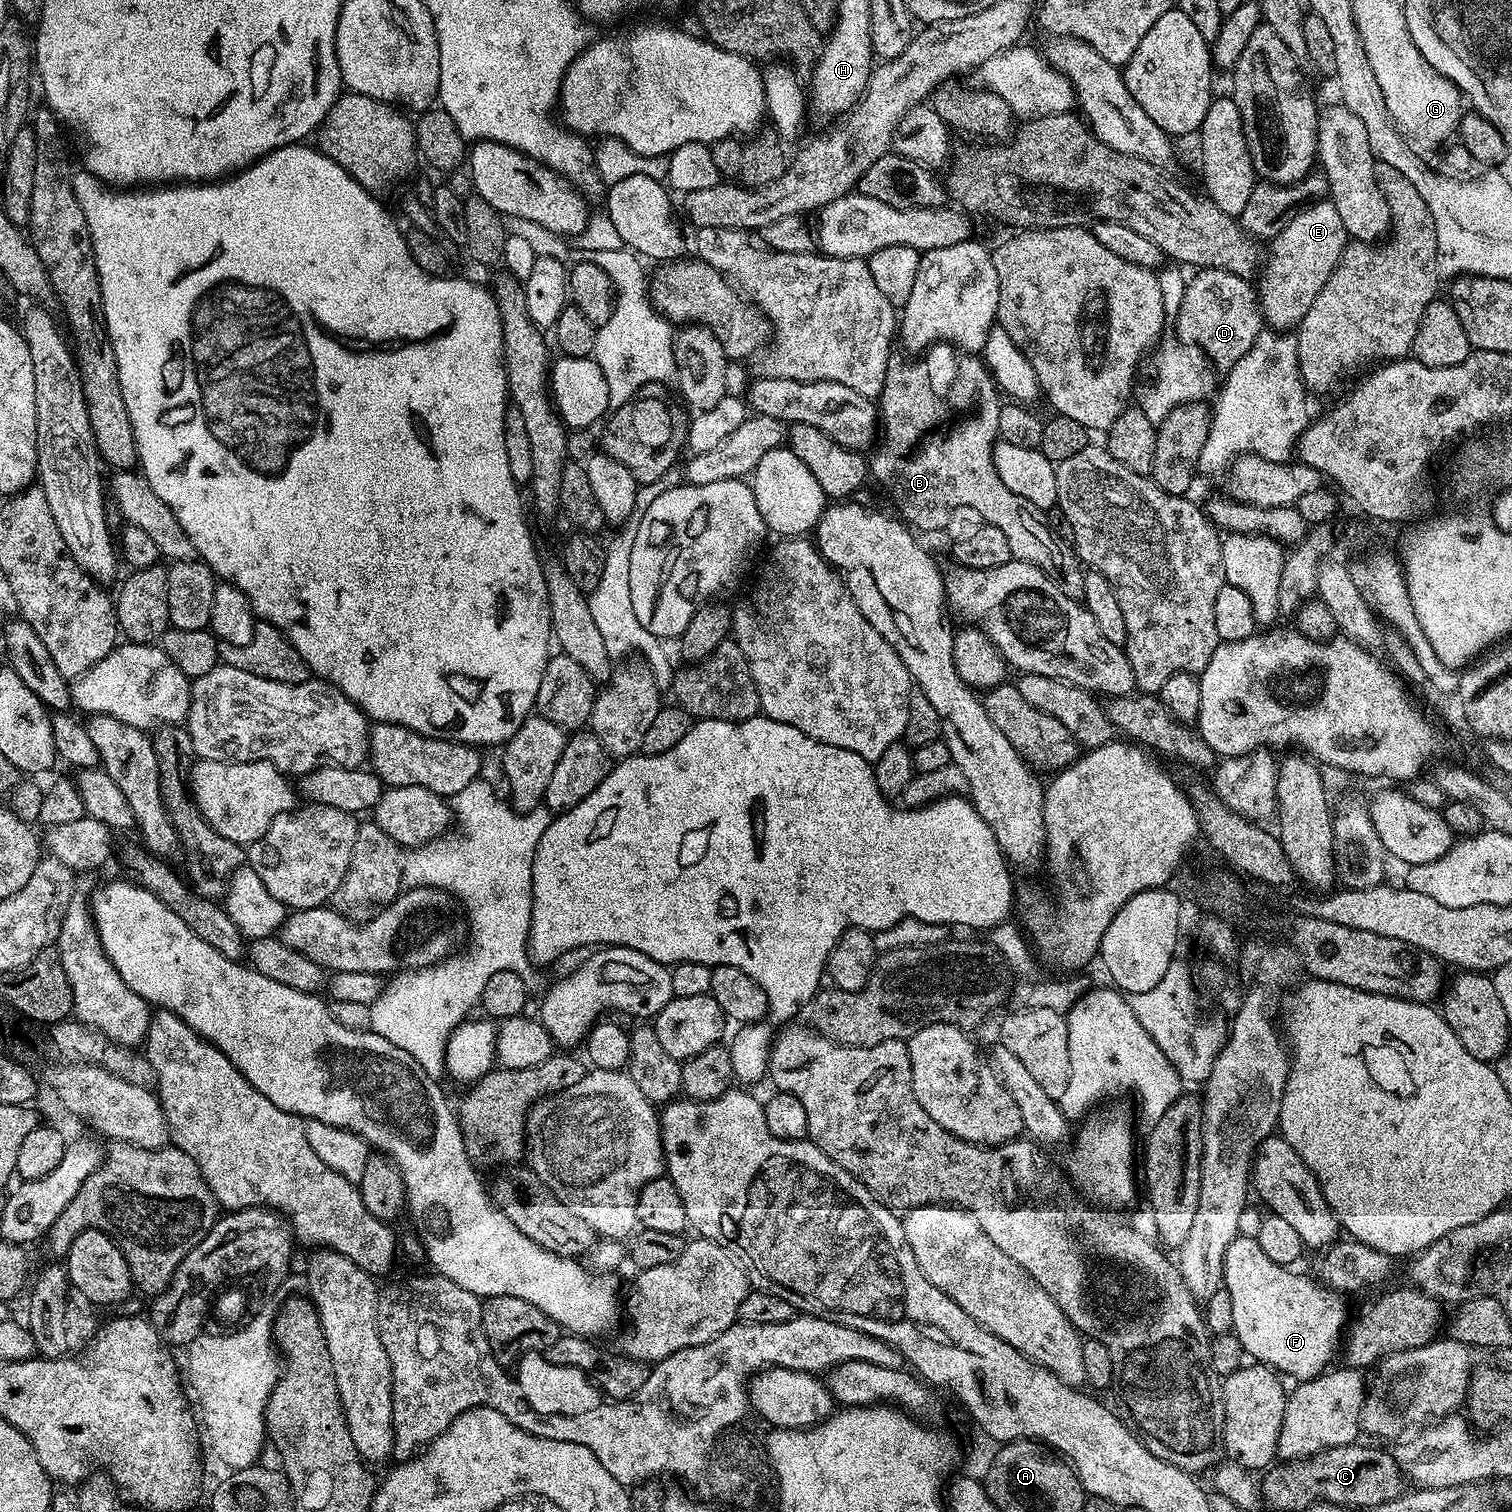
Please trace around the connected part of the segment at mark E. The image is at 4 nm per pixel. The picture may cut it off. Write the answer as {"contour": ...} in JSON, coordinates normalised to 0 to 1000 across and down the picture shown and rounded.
{"contour":[[[880,132],[872,134],[861,139],[840,160],[837,171],[832,181],[832,198],[833,205],[838,216],[842,218],[854,218],[862,212],[864,205],[870,201],[870,195],[877,184],[882,181],[885,171],[888,171],[889,164],[893,161],[888,144],[881,136]]]}

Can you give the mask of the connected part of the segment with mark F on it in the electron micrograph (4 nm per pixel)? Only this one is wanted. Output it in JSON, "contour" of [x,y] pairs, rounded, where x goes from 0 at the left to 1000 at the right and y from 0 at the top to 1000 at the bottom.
{"contour":[[[821,816],[816,819],[816,821],[813,821],[810,830],[808,851],[813,854],[815,866],[814,880],[817,882],[822,894],[826,897],[828,896],[829,900],[838,903],[845,908],[850,907],[851,909],[855,910],[855,913],[862,914],[868,913],[880,903],[878,901],[887,891],[893,870],[892,870],[892,865],[889,863],[890,858],[887,855],[876,852],[875,849],[864,843],[859,844],[856,841],[857,840],[854,838],[849,838],[837,832],[830,817]]]}

